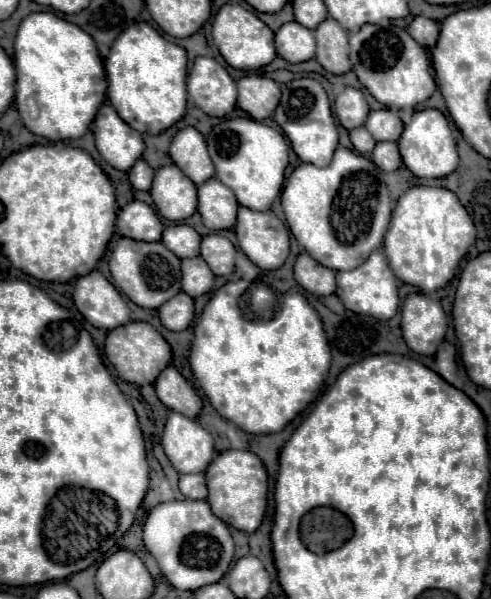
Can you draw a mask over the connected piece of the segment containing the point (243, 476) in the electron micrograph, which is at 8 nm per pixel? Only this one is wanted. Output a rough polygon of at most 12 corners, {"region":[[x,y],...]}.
{"region":[[225,450],[205,478],[213,514],[255,532],[267,472],[249,450]]}

